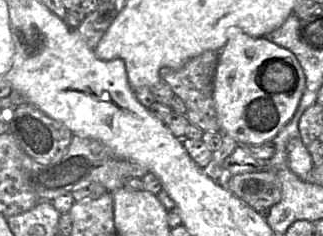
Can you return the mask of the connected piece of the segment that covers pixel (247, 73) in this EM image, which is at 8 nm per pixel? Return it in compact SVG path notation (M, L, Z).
M236 33L219 52L213 80L213 100L220 131L231 136L238 145L272 142L291 121L306 88L306 78L297 57L288 49L264 37Z

